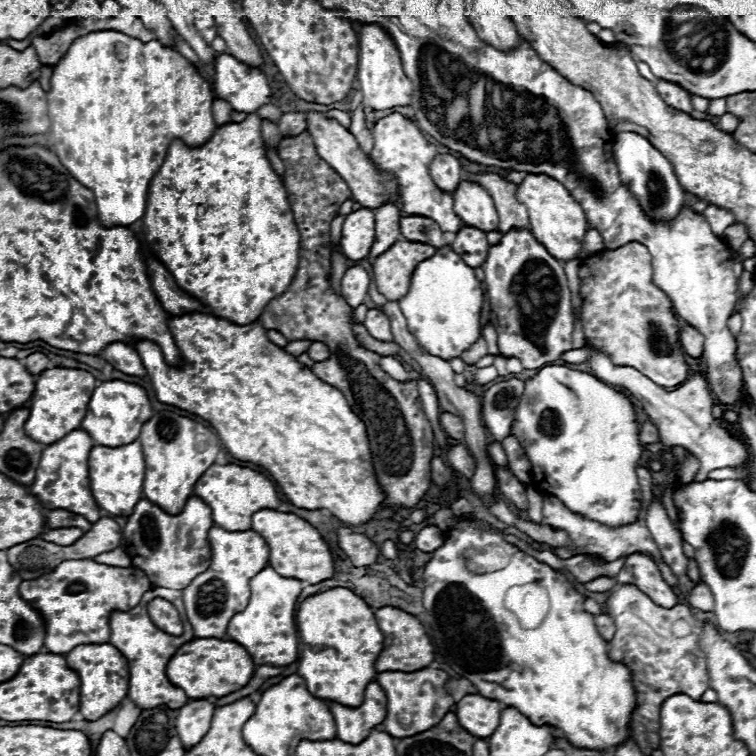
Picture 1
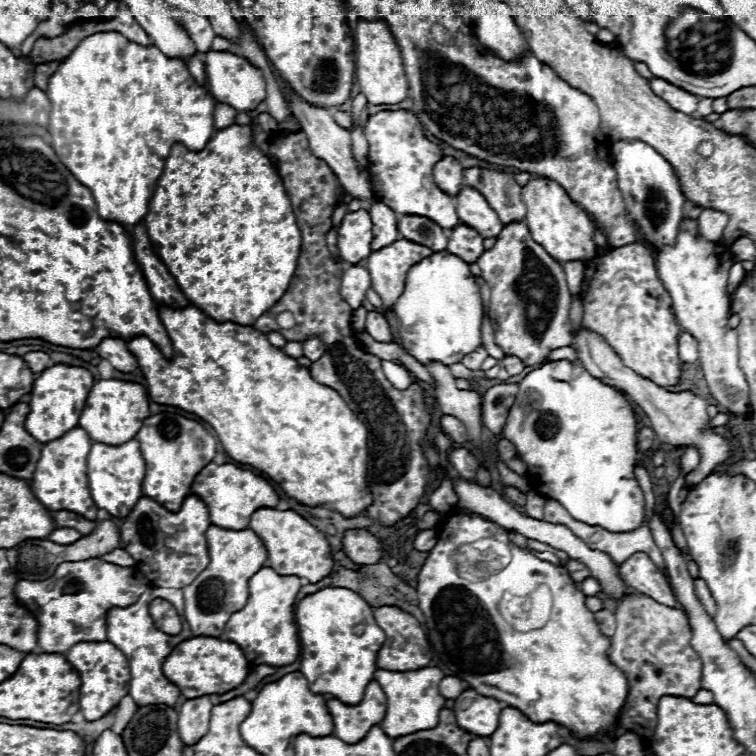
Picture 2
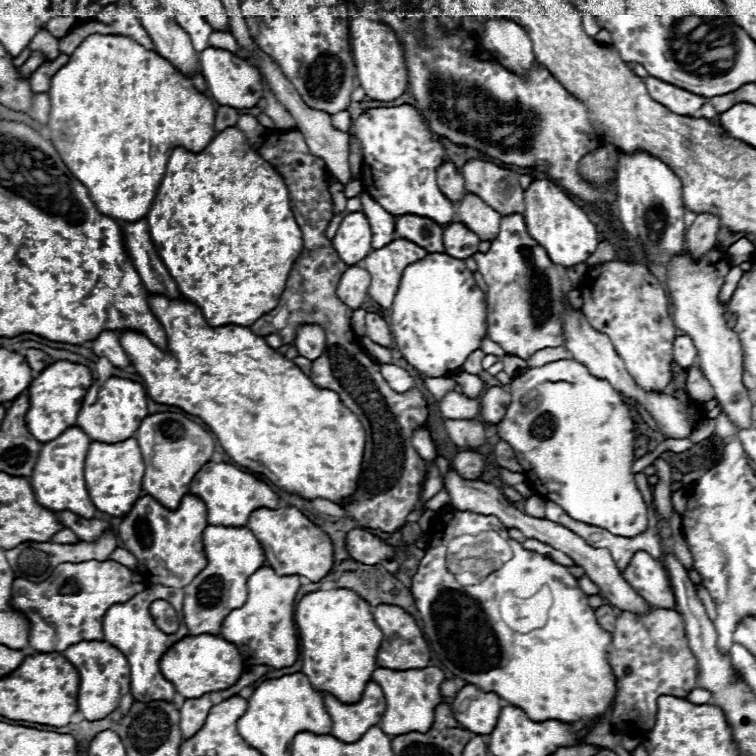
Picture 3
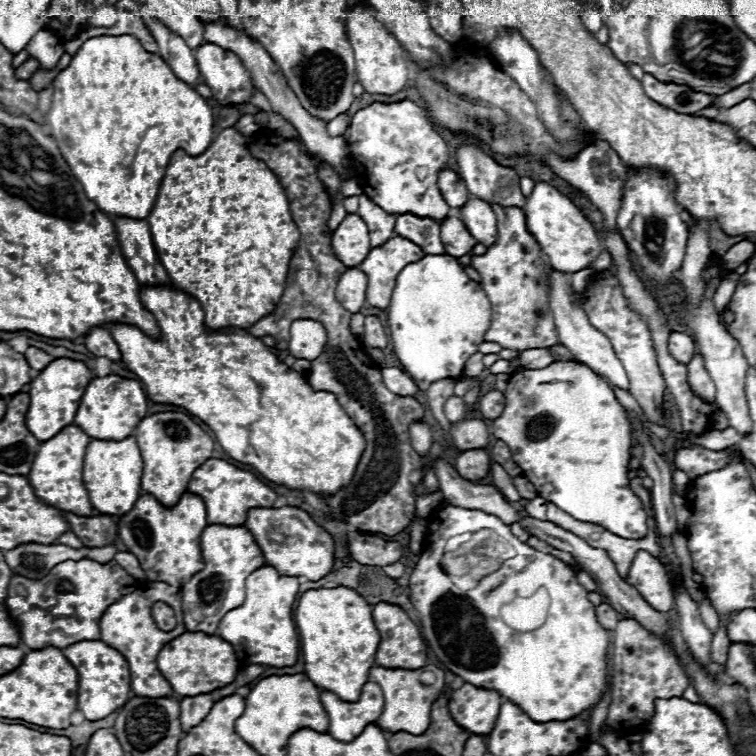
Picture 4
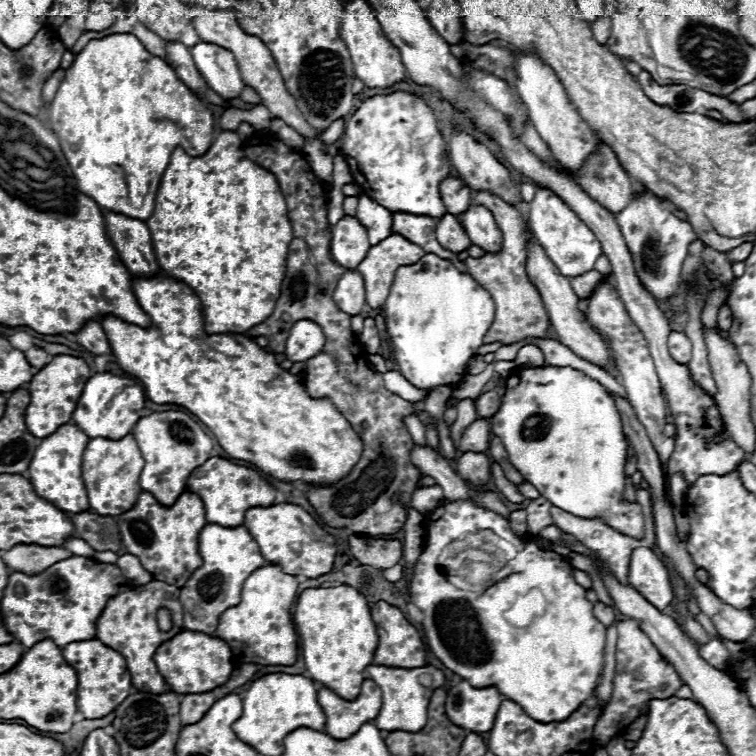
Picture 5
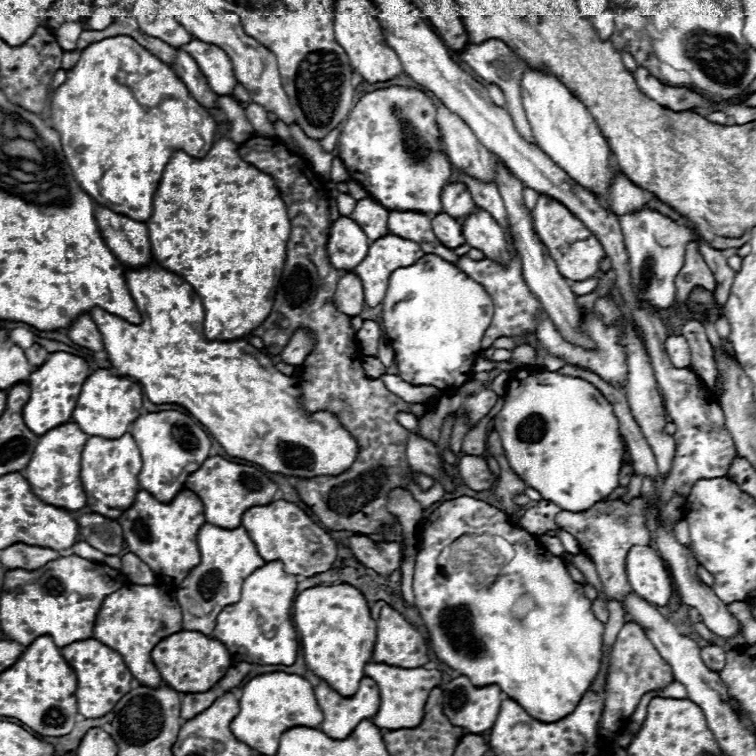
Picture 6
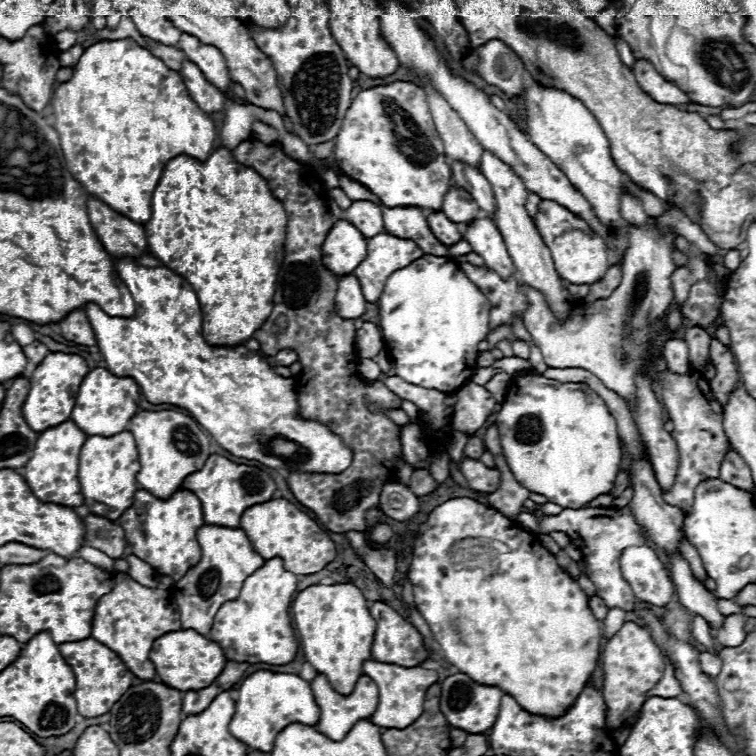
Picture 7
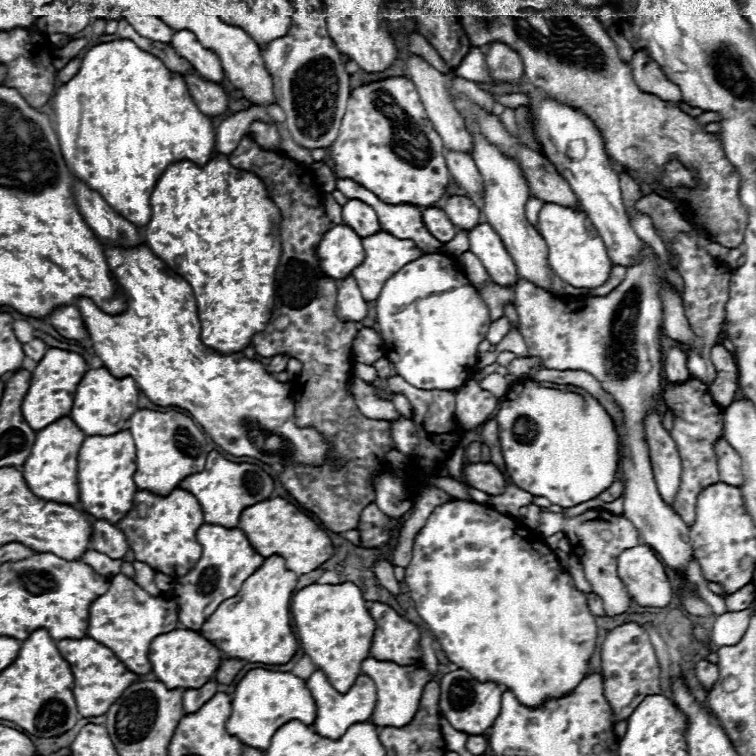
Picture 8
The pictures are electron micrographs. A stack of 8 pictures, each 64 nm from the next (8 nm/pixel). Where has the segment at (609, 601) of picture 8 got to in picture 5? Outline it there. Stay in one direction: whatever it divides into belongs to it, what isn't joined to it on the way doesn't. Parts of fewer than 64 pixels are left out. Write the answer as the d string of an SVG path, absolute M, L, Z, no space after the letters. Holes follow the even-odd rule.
M644 488L636 490L636 502L644 502L644 530L646 536L644 538L632 538L626 534L620 534L618 530L614 530L612 526L604 524L600 518L574 518L574 514L566 514L564 510L558 510L556 506L552 506L550 514L556 522L556 526L572 536L576 536L588 550L594 550L604 566L606 572L610 572L620 584L628 584L628 564L630 564L630 554L634 548L638 546L646 546L646 548L654 548L656 546L656 536L654 536L654 524L652 524L652 502L650 502L650 492Z

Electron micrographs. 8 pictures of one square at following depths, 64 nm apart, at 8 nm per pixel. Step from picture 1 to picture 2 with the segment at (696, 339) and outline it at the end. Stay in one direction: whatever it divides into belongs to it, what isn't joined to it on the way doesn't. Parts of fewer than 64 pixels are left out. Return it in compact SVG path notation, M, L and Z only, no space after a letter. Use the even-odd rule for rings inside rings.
M682 332L678 338L678 358L684 364L694 364L698 360L698 342L688 332Z

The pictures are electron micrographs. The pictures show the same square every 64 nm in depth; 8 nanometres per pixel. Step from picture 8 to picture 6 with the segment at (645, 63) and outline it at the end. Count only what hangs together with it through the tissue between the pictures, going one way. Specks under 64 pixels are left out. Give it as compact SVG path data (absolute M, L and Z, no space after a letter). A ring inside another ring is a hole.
M644 66L636 68L634 78L636 78L640 90L648 98L652 98L660 106L668 106L668 108L672 108L676 112L692 110L696 106L702 106L702 108L714 108L714 106L718 106L718 104L708 104L702 96L698 96L696 92L692 92L688 88L678 88L678 86L668 86L668 84L658 82Z

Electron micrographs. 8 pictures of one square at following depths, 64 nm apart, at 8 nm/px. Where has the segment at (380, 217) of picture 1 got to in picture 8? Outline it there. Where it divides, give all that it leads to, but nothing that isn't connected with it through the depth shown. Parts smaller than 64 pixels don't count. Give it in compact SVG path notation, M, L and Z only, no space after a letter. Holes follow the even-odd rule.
M348 200L342 206L342 220L358 236L370 236L380 230L380 222L378 222L374 208L370 208L364 202L358 202L358 200Z

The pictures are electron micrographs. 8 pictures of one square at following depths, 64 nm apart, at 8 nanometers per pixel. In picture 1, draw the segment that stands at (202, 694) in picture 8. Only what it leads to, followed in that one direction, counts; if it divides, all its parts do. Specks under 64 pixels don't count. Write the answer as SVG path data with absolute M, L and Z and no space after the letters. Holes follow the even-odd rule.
M206 698L190 700L186 706L178 710L176 730L184 748L196 746L202 740L202 736L206 736L206 732L210 730L212 714L214 704L210 704Z

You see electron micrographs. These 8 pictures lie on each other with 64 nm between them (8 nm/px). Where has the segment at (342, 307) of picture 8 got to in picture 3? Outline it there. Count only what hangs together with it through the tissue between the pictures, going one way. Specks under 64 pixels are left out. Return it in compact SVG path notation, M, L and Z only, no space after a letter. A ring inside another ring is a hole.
M350 266L340 278L336 294L346 306L350 306L352 310L358 310L366 300L368 286L370 286L370 274L364 268Z

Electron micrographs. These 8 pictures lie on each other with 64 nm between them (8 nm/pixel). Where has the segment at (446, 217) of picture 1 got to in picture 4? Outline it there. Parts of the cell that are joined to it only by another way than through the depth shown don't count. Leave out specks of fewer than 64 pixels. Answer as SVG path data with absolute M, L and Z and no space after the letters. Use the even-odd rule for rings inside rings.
M404 98L400 102L372 102L370 106L358 110L350 118L350 126L344 132L350 156L354 160L354 178L362 186L364 194L372 198L390 214L414 214L428 216L432 220L444 220L450 212L438 190L438 174L448 166L448 146L430 122L426 110L416 102Z

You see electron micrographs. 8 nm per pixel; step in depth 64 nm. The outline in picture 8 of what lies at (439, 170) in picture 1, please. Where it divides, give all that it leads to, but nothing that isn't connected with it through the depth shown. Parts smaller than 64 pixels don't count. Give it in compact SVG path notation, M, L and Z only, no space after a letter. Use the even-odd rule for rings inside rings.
M450 196L442 208L450 222L466 232L470 232L480 222L480 208L474 206L474 202L466 196Z

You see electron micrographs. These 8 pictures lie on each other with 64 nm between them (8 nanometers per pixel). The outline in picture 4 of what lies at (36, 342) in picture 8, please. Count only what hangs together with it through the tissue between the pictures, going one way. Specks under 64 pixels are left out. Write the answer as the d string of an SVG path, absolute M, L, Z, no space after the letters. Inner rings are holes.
M30 346L26 352L24 352L24 356L26 356L26 360L28 360L28 364L32 366L32 368L36 368L36 370L42 370L42 368L46 368L54 358L50 356L50 354L46 354L44 350L40 350L40 348L34 348L34 346Z

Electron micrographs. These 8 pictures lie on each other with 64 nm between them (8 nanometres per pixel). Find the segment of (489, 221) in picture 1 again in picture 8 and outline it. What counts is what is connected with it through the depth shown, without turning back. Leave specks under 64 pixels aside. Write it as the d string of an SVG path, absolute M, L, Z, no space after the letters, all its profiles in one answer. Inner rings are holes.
M488 222L478 224L474 230L470 230L468 240L470 252L476 254L476 258L482 262L492 280L498 282L498 286L514 286L518 282L520 276L514 266L514 260L510 258L500 236Z

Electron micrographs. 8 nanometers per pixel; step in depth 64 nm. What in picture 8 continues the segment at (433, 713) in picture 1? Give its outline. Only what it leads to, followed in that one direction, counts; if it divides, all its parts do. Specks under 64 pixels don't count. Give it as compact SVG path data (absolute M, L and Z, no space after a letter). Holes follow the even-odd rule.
M372 656L362 662L362 674L368 674L376 684L376 706L372 714L372 722L376 726L406 726L418 710L424 686L430 682L430 674L420 666L398 666Z

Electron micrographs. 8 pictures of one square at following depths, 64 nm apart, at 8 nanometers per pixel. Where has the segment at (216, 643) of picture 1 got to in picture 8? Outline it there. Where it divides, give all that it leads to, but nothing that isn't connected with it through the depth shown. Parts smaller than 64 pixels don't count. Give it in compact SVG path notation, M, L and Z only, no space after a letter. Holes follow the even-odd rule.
M172 630L172 632L160 634L150 642L148 658L152 664L152 674L170 690L204 686L208 680L214 678L216 668L220 666L220 660L222 660L220 650L194 630Z

